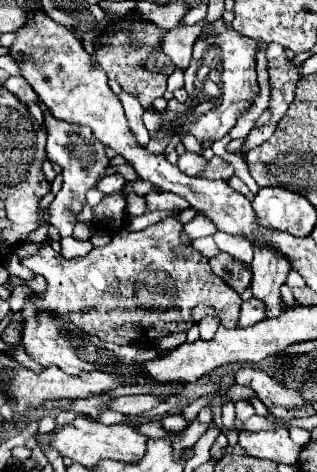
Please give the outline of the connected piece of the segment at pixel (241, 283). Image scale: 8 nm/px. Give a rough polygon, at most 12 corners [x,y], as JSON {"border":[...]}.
{"border":[[229,253],[209,265],[237,293],[251,283],[251,267]]}

